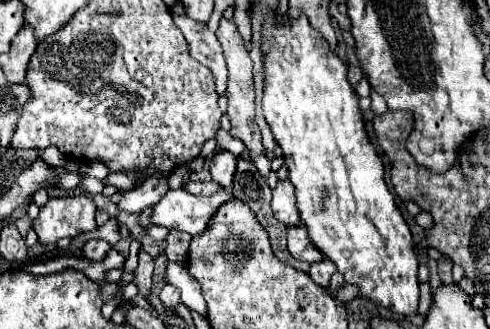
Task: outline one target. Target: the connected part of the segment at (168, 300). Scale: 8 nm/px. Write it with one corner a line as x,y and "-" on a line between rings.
167,284
163,290
161,290
161,294
159,294
159,300
163,302
163,308
167,310
167,312
175,312
177,310
177,306
179,306
179,302
181,302
181,298
179,298
181,294
179,294
179,290
177,288
173,288
171,284

